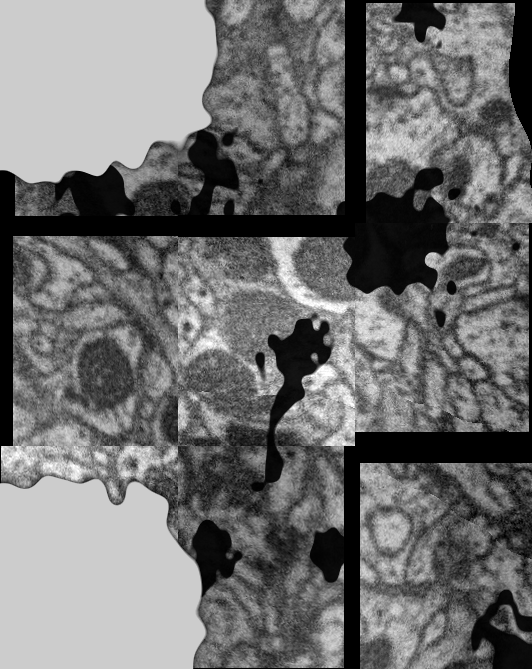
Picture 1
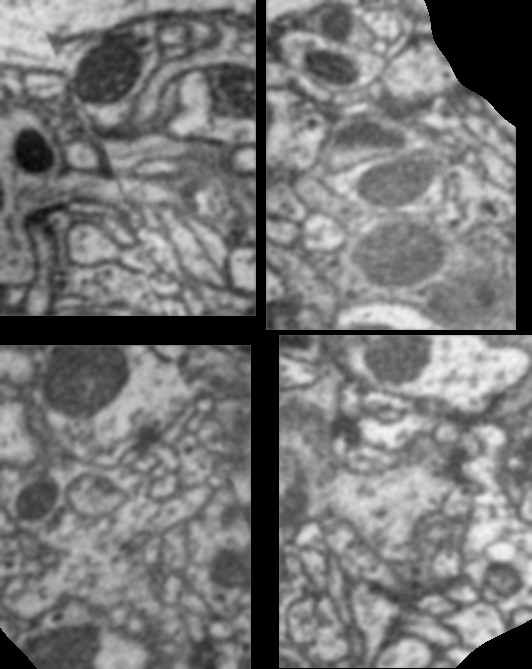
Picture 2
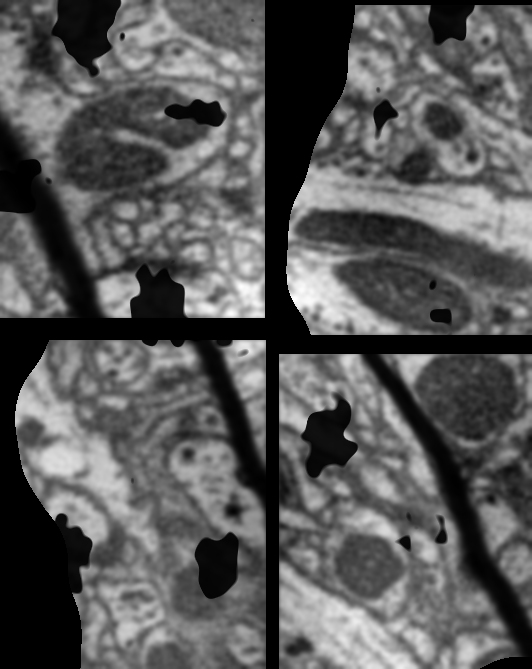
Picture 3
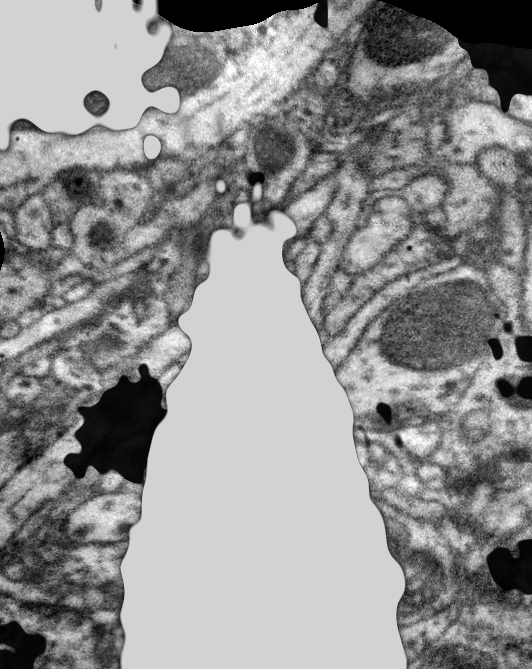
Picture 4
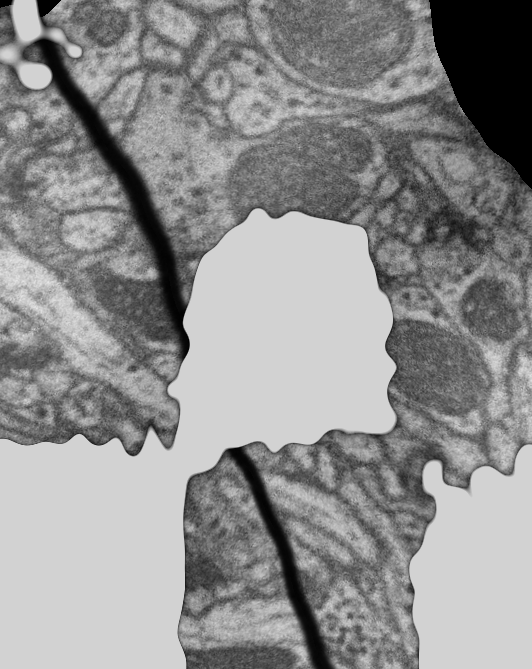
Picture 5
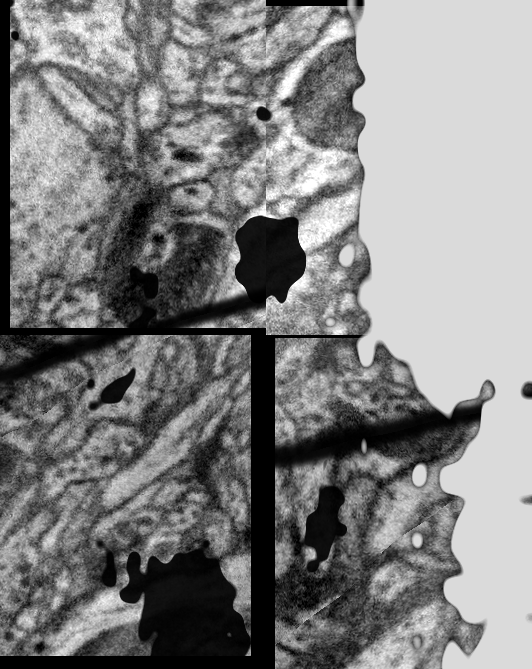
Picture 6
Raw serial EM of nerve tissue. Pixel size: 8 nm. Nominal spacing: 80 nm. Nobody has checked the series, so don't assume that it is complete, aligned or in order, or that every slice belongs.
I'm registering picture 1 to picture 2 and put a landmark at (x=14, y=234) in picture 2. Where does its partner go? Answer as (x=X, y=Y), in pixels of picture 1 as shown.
(x=445, y=576)

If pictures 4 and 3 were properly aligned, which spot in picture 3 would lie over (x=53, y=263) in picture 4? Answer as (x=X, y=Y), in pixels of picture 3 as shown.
(x=401, y=89)

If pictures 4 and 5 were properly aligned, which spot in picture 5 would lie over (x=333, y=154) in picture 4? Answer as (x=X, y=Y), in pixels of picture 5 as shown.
(x=360, y=565)

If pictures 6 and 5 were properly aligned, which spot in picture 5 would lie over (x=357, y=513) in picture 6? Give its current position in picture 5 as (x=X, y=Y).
(x=505, y=458)

